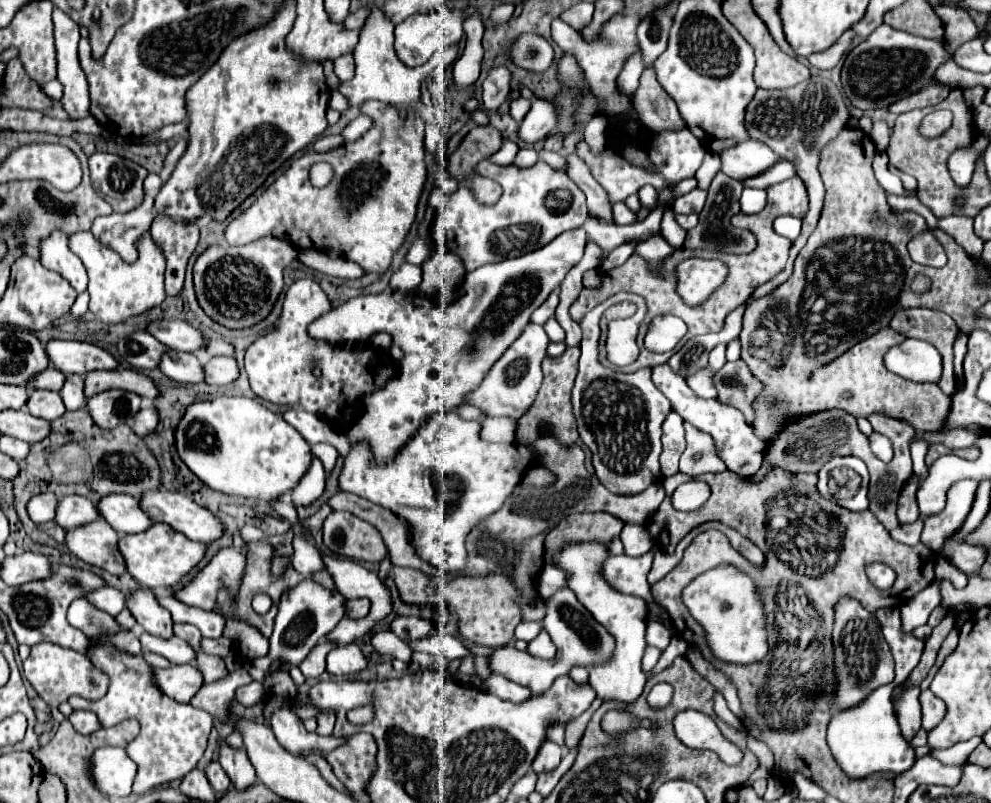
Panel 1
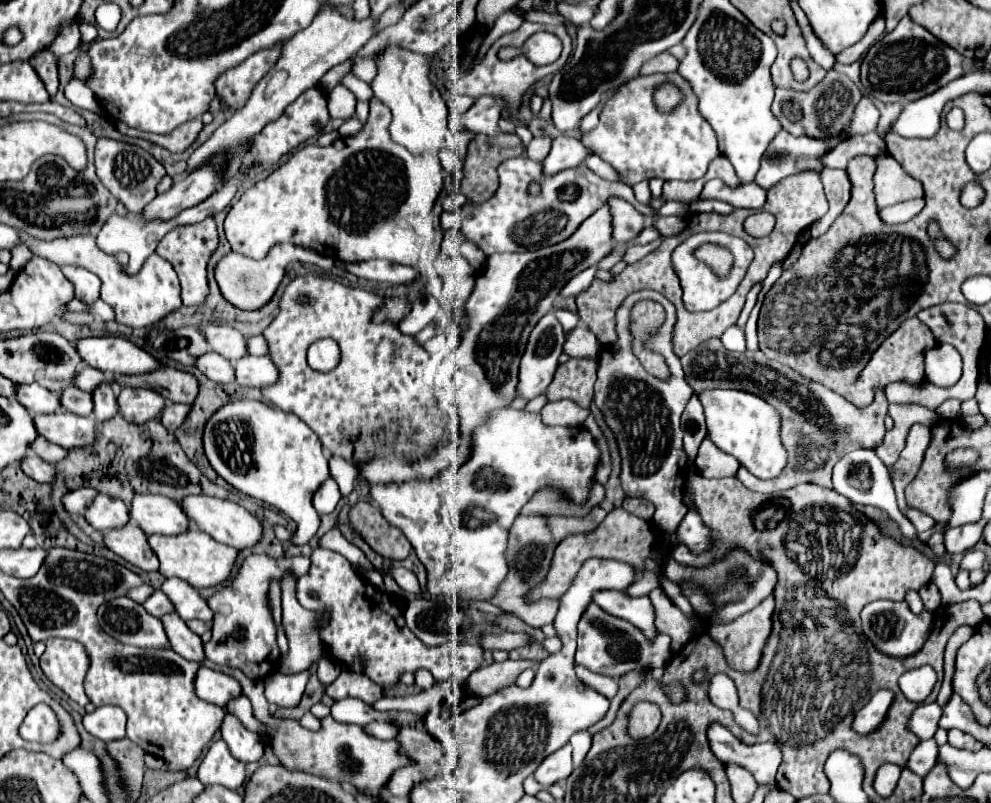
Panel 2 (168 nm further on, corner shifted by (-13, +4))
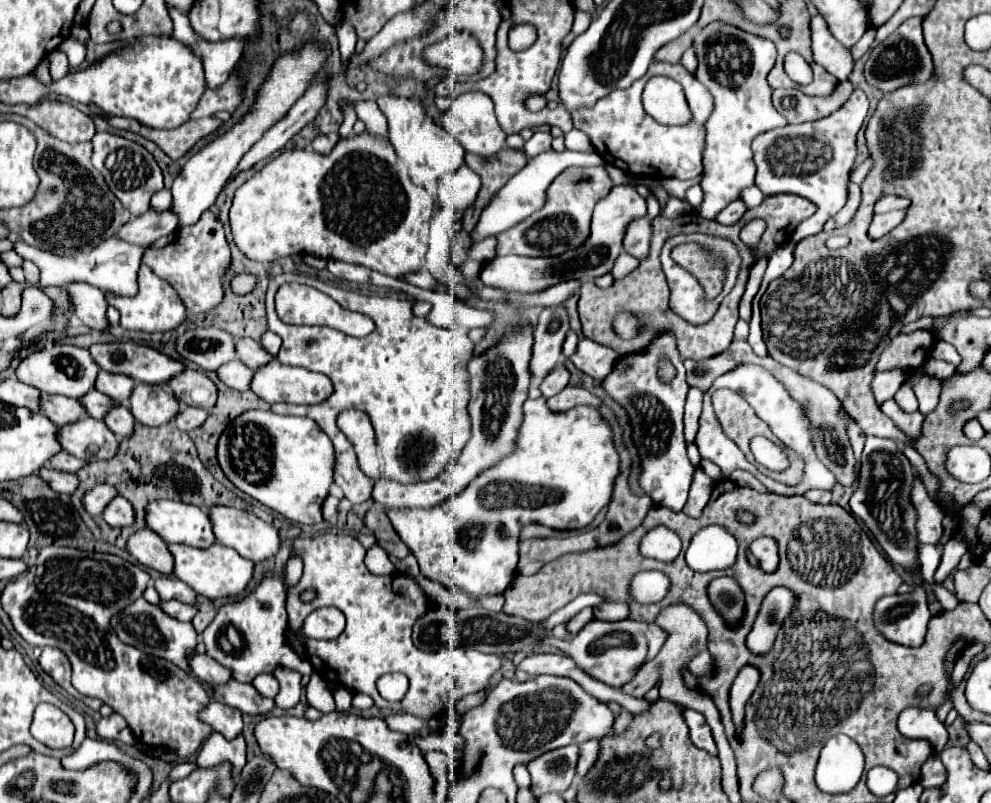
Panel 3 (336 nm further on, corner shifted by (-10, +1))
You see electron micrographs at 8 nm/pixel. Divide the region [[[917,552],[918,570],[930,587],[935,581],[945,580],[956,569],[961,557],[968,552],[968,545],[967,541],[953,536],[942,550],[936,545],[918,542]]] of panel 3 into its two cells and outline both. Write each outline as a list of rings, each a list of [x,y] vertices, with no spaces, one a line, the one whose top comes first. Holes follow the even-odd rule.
[[[954,536],[951,537],[951,539],[946,542],[944,548],[942,548],[942,557],[939,566],[937,566],[937,570],[935,570],[934,580],[938,582],[945,580],[945,578],[956,569],[961,557],[967,552],[967,541],[958,540],[958,538]]]
[[[918,542],[917,552],[918,570],[920,570],[920,573],[930,587],[935,582],[934,574],[942,557],[942,550],[938,549],[936,545],[921,544],[921,542]]]

